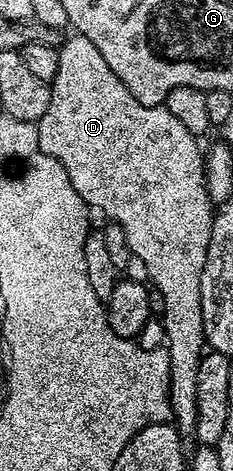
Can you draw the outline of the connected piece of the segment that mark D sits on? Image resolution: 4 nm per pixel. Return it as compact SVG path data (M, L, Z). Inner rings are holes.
M73 34L71 37L65 38L63 45L58 50L60 52L58 73L50 84L52 89L50 105L46 109L46 113L42 113L39 123L36 124L38 145L42 149L42 153L54 157L54 161L58 161L62 165L62 169L66 169L66 177L70 177L70 185L74 185L74 189L78 189L78 197L82 197L82 201L88 204L89 208L96 210L97 207L106 218L112 219L108 221L122 229L124 240L128 242L128 248L133 255L137 255L139 260L143 260L146 264L151 286L162 292L162 297L166 301L162 322L168 338L166 350L170 361L170 385L166 389L166 394L172 405L172 419L176 430L184 437L195 436L196 414L198 413L198 365L201 355L205 354L206 351L204 326L202 325L202 269L206 265L206 253L210 249L210 233L212 232L214 214L214 204L206 189L204 151L196 144L199 143L197 136L192 135L190 129L186 129L180 124L163 105L147 107L137 101L130 93L130 89L126 89L126 85L122 85L122 81L118 81L118 77L110 69L110 65L106 65L102 53L98 53L98 49L94 49L93 43L87 37Z

